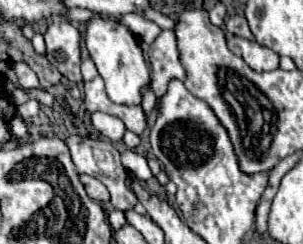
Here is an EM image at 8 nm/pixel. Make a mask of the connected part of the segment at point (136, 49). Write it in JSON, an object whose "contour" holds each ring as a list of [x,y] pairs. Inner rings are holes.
{"contour":[[[94,16],[86,22],[84,42],[90,52],[90,58],[94,60],[98,73],[104,80],[110,100],[116,104],[140,104],[140,86],[150,82],[150,68],[130,28],[120,24],[118,18]]]}

